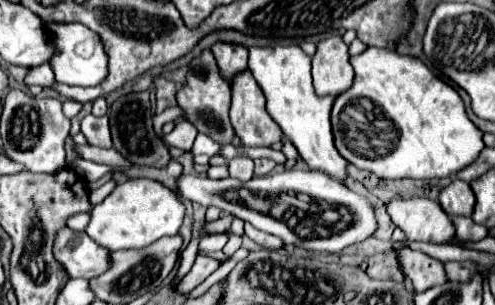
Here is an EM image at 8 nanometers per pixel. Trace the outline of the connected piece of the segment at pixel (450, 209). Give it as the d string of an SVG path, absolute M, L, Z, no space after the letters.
M454 180L440 192L440 206L448 216L470 216L474 212L474 202L474 192L464 180Z

